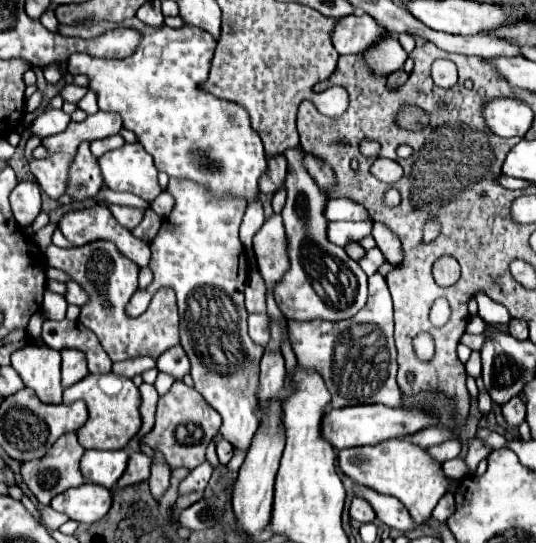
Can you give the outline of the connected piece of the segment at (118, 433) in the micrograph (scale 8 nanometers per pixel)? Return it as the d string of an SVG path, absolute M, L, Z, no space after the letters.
M112 372L87 375L81 383L75 383L63 391L63 403L83 399L89 409L87 423L77 431L79 443L85 449L125 449L127 443L141 429L141 393L131 379L123 379Z

